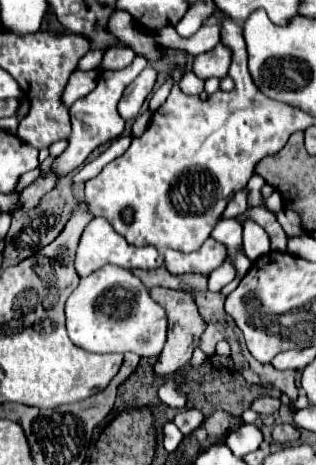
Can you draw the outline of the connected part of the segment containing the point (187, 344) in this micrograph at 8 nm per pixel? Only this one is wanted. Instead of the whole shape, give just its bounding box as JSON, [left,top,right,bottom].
[150,287,206,377]

